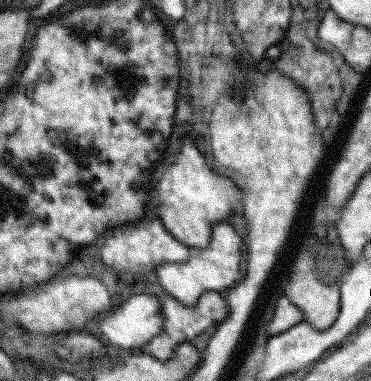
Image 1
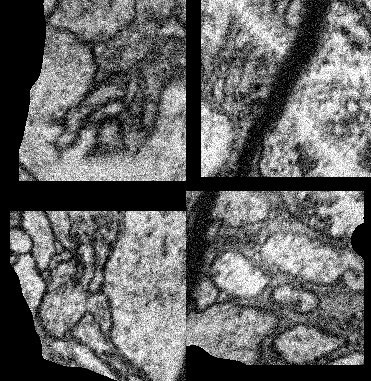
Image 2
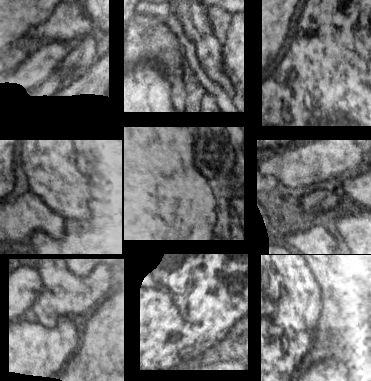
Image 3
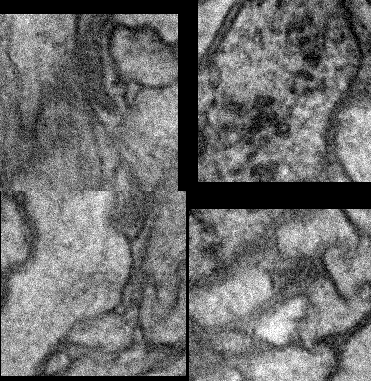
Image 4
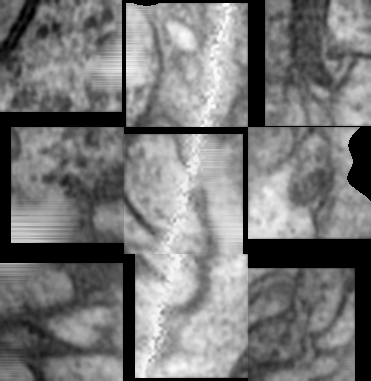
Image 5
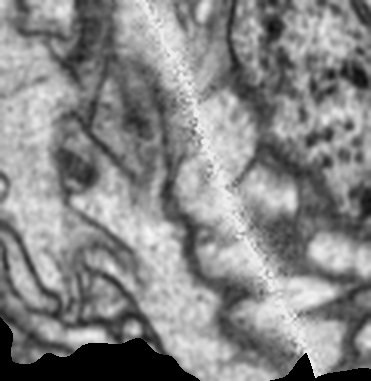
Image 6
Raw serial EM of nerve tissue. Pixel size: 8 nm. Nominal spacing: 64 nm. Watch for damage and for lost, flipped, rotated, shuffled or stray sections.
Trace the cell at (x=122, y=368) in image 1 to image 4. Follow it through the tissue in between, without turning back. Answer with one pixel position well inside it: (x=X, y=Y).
(x=288, y=380)

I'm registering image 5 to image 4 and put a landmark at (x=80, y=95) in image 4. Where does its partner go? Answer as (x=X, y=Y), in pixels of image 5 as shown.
(x=295, y=71)

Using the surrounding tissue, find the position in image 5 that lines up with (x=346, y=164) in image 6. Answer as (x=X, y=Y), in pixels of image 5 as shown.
(x=45, y=183)

